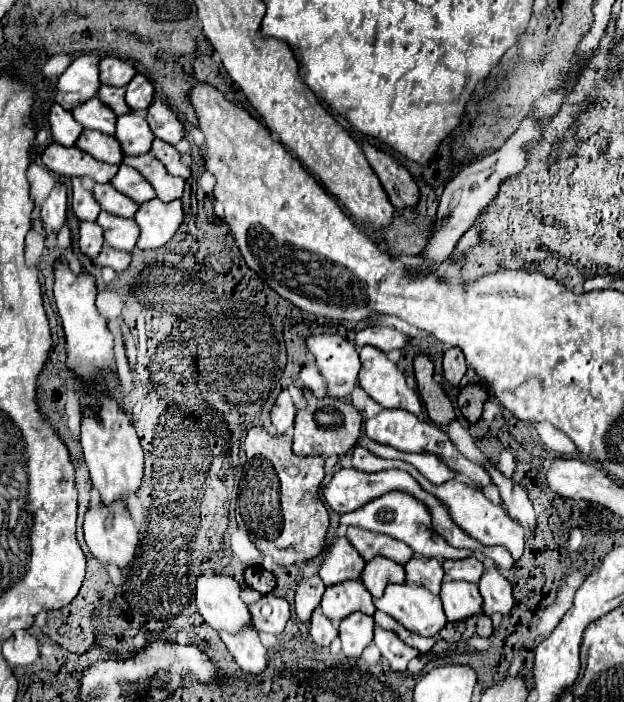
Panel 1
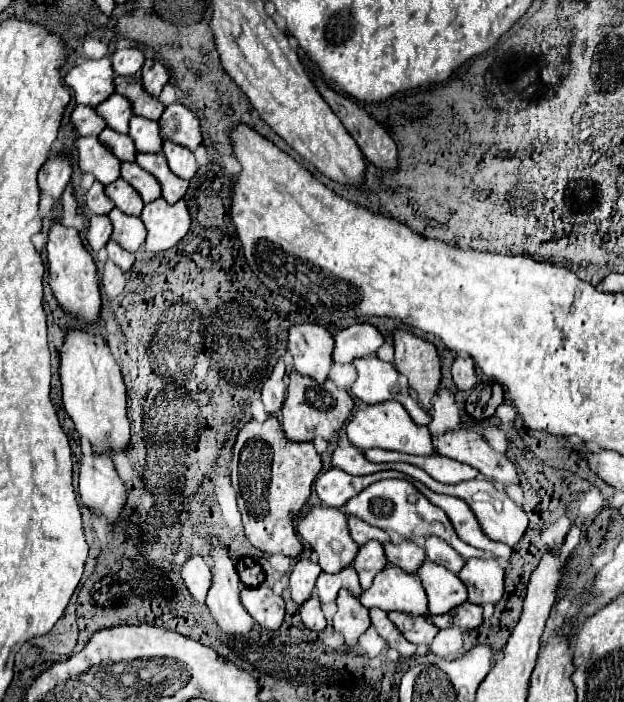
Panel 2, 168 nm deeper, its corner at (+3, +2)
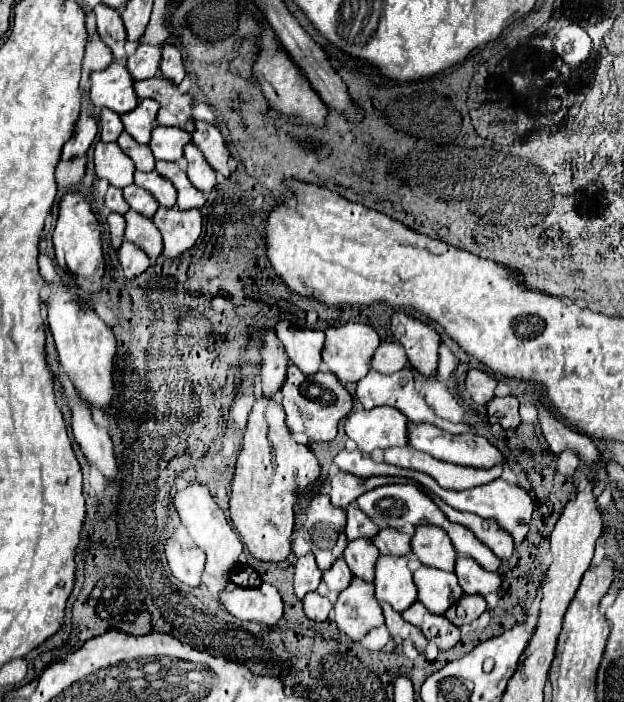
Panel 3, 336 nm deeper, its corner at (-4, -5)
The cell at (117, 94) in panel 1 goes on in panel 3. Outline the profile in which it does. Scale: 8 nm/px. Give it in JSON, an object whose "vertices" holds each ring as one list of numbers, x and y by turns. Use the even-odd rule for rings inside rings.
{"vertices":[[153,76,143,82,135,82,135,92,139,98,153,98,161,104,157,122,161,126,175,126,187,132,195,132,193,118,193,96,181,94,177,84,159,76]]}

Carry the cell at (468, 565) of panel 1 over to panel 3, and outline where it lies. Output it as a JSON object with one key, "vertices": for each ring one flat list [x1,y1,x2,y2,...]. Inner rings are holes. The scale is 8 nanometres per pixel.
{"vertices":[[415,526,411,550,423,566,453,572,457,552,447,534,435,526]]}

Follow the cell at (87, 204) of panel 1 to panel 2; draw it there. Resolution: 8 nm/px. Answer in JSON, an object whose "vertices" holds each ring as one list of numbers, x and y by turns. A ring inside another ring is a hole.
{"vertices":[[94,181,94,185,86,191,86,205,96,215,106,215,114,209,114,203,110,203,104,195,104,185,98,181]]}

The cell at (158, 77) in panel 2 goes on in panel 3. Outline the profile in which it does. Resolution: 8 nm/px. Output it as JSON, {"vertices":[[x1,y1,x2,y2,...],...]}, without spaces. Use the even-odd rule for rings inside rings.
{"vertices":[[165,44,163,46,163,58,161,58,161,74,165,78,169,78,175,84,181,84,181,80,185,78,185,66,183,66,183,58,177,46,173,44]]}

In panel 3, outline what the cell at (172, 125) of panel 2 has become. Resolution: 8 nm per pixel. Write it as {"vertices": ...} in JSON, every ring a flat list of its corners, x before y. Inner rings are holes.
{"vertices":[[195,122,195,132,193,132,193,144,199,146,199,150,205,154,207,162,221,172,225,178,231,176,231,170,227,166,229,162,229,150,227,144,221,136,221,132,209,124,209,122]]}

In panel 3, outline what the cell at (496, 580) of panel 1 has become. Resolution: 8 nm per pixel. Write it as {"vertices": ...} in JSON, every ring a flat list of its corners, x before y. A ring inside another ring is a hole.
{"vertices":[[457,556,455,560,455,574,459,578,459,586,465,594,481,594,487,596,489,592,497,592,501,586,501,576,497,572,483,570,475,560]]}

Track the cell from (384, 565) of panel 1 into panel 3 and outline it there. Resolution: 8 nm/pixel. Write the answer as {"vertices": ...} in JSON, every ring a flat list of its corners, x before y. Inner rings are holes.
{"vertices":[[369,538,351,540,347,544,343,558,355,576,359,576,367,582,371,582,375,578,375,562,379,558,379,550,375,550,375,546]]}

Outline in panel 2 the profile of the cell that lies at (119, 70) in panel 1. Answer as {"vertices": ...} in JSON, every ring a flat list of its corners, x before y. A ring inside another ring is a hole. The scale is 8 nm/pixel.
{"vertices":[[124,47,114,51,112,55,112,67,116,75,124,75,124,77,132,77,140,71,144,63,144,53,140,49,132,49,132,47]]}

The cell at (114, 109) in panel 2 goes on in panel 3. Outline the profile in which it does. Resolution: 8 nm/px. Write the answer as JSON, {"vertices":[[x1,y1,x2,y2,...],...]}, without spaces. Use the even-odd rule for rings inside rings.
{"vertices":[[143,100,135,110,131,110,129,114,123,114,121,120,125,124,125,130,139,144,149,144,151,130,157,126,157,112,159,112,159,102]]}

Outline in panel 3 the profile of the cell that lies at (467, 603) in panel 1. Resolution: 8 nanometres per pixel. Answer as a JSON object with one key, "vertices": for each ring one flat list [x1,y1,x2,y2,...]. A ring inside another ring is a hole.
{"vertices":[[421,566,413,572,413,582,417,586,419,602,433,614,443,614,463,594,455,574,437,568]]}

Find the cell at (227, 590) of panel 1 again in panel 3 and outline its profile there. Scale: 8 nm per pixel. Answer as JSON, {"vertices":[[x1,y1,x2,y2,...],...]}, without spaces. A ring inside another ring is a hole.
{"vertices":[[167,538,165,556,167,556,167,564,175,578,181,578,181,582,189,586,199,586,203,566,205,566,203,550,181,548,181,544,175,538]]}

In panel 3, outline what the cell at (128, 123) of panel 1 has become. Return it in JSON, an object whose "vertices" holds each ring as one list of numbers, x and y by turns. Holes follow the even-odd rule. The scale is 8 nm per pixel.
{"vertices":[[157,126,153,130,153,138,149,148,153,150,153,156,157,160,167,160,167,162,177,162,183,158,183,146,191,142,191,134,179,128,167,128,167,126]]}

